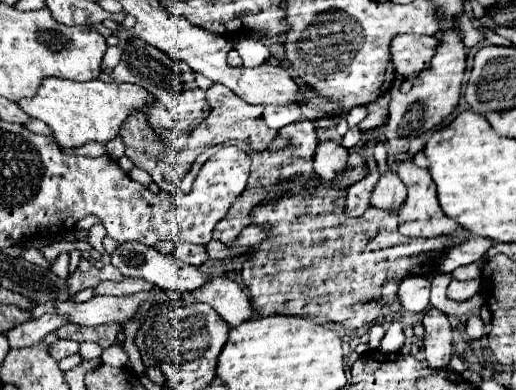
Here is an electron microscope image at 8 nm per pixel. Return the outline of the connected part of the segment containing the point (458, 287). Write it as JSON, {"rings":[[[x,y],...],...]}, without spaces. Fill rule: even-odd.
{"rings":[[[472,279],[472,281],[450,281],[448,287],[448,299],[452,301],[468,301],[474,295],[478,295],[482,291],[482,281],[480,279]]]}

